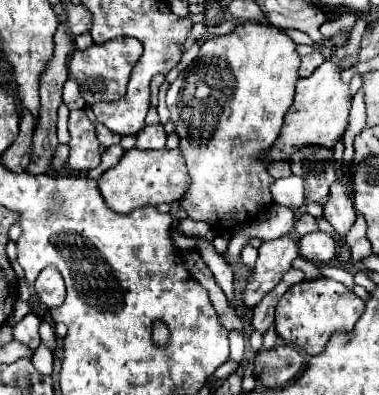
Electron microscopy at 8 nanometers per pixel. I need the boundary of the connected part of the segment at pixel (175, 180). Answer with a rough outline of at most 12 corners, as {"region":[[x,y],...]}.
{"region":[[179,149],[125,151],[97,181],[115,213],[179,201]]}

